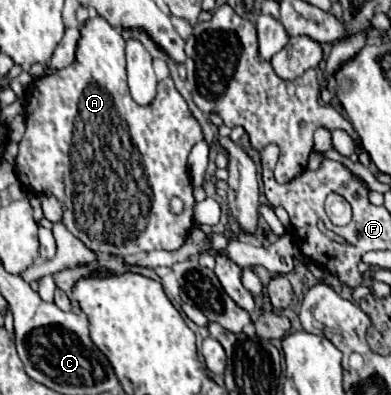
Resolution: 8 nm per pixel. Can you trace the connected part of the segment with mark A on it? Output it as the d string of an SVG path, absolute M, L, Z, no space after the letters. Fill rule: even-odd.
M94 16L90 18L82 28L80 28L80 42L78 42L78 50L76 50L76 62L68 68L58 70L52 76L42 76L34 82L34 86L30 86L28 94L26 94L26 132L20 140L20 152L16 158L16 172L18 172L18 180L20 184L32 192L32 194L48 194L48 196L56 196L60 206L62 206L62 224L68 228L70 234L74 234L84 246L88 246L90 250L94 250L96 254L104 254L104 256L130 256L134 252L150 252L150 250L168 250L174 252L178 250L190 228L194 222L194 206L196 200L192 198L192 184L190 184L190 176L188 176L188 154L192 150L192 146L196 142L202 140L202 130L198 126L198 122L194 120L194 116L190 114L184 98L178 94L178 90L174 88L172 78L166 78L158 84L158 94L154 98L154 102L150 106L138 106L126 86L126 70L124 70L124 38L120 34L118 28L112 28L104 18ZM178 196L184 200L184 214L182 216L174 216L170 212L170 198Z

